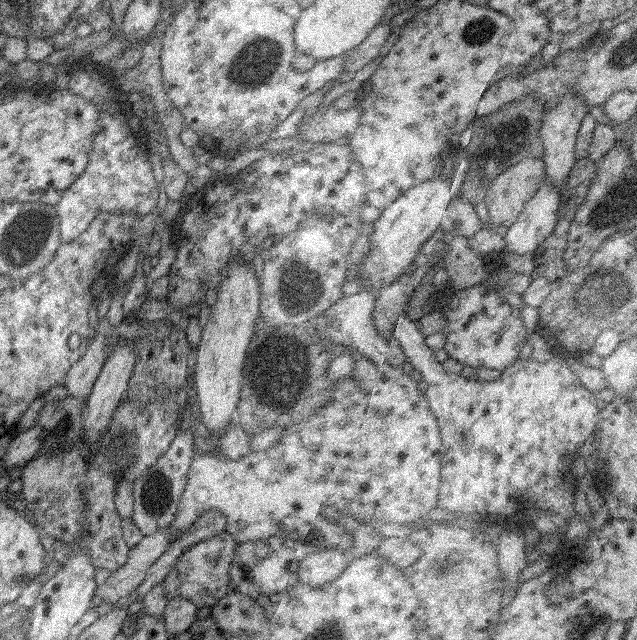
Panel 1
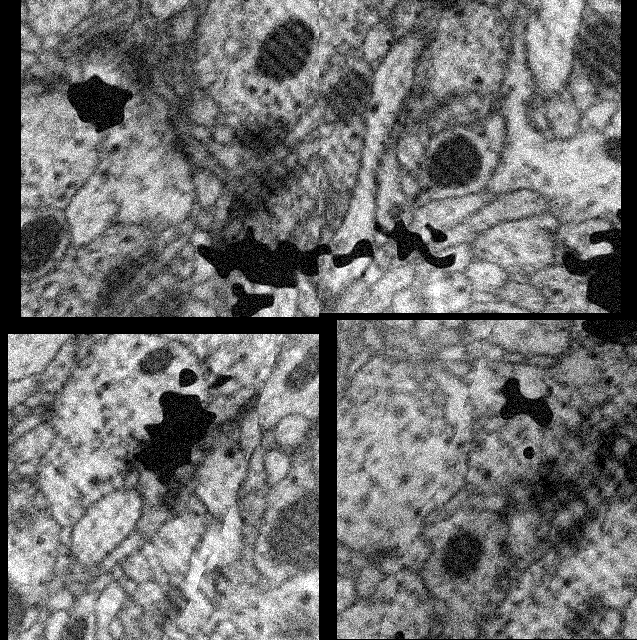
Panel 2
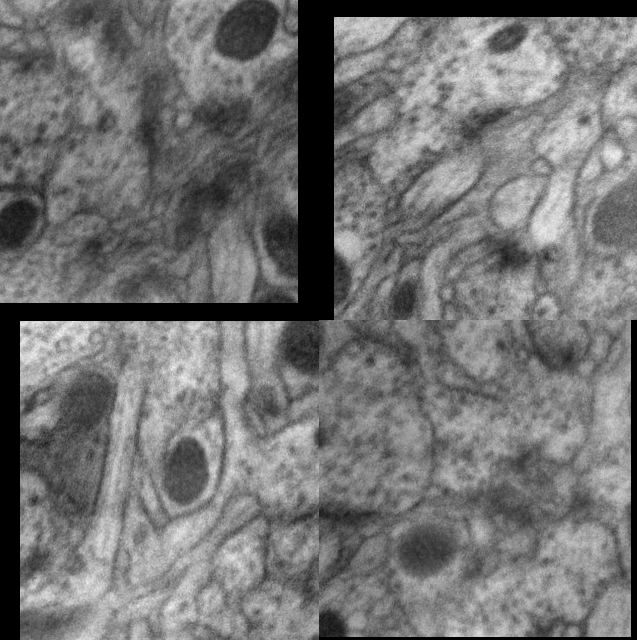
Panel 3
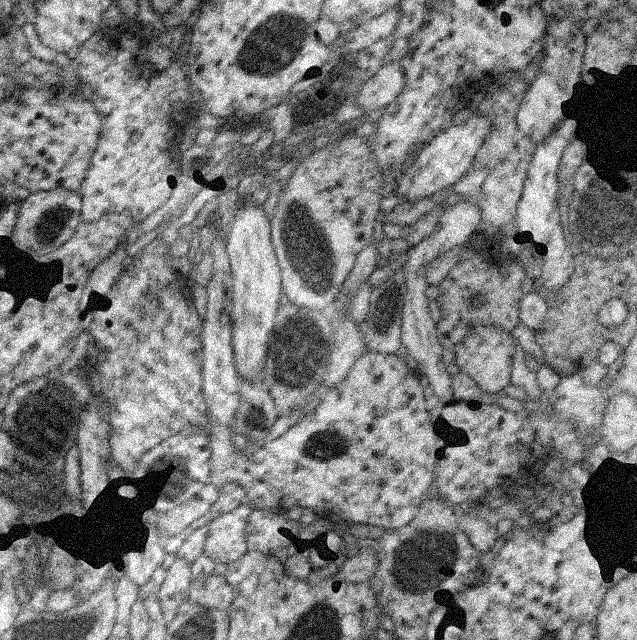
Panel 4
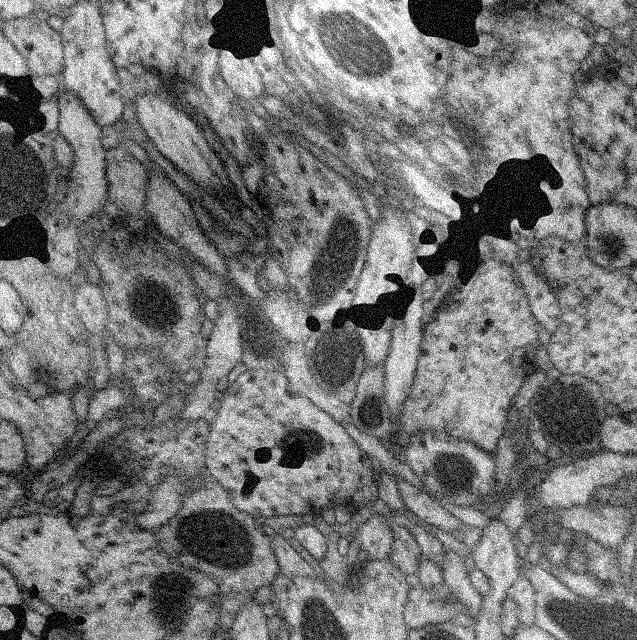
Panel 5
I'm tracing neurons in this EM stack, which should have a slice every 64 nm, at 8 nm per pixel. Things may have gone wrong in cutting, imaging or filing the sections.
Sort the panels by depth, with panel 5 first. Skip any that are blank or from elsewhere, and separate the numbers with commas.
5, 4, 3, 2, 1

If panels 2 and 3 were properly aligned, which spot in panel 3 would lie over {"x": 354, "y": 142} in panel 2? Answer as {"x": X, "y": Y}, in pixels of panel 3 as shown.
{"x": 99, "y": 447}

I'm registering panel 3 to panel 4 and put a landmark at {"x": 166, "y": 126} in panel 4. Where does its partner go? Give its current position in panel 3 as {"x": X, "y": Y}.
{"x": 141, "y": 109}

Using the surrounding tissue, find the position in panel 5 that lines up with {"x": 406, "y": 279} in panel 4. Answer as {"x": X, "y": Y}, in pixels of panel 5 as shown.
{"x": 235, "y": 297}

